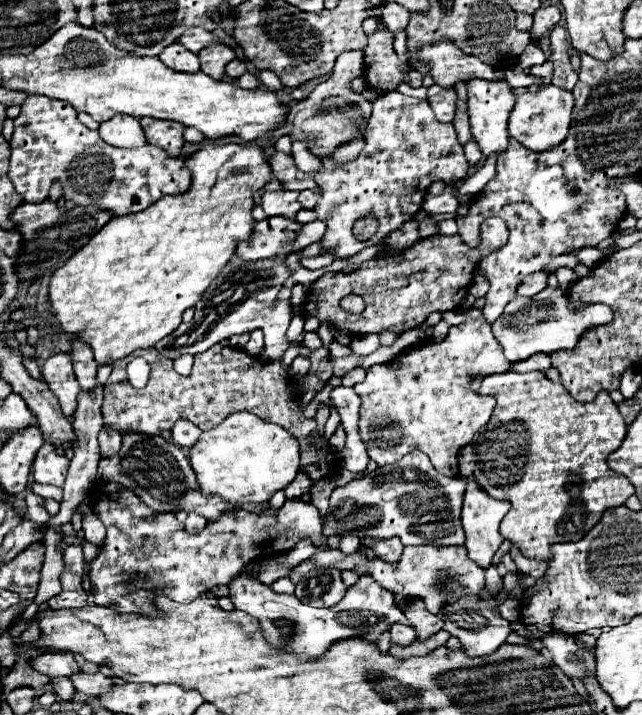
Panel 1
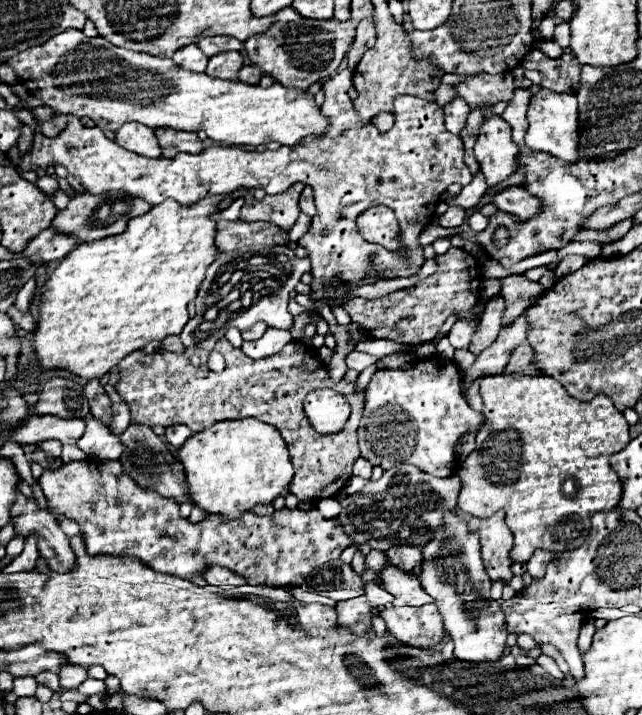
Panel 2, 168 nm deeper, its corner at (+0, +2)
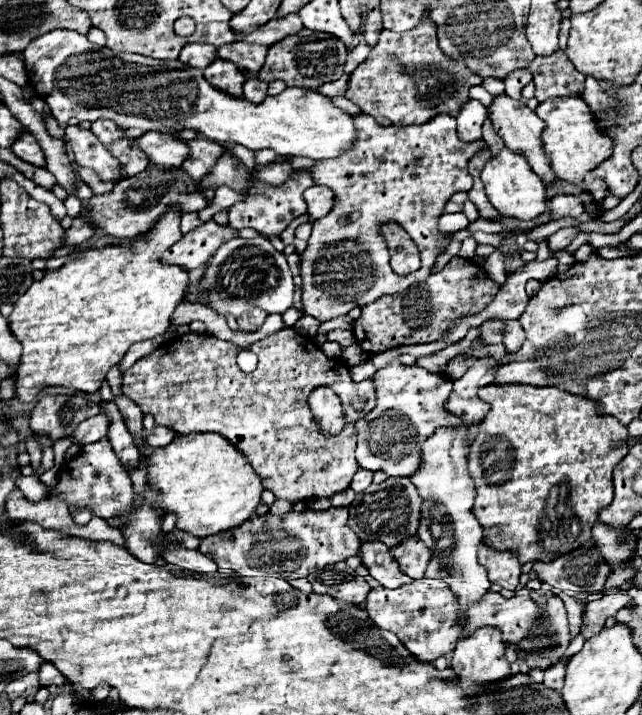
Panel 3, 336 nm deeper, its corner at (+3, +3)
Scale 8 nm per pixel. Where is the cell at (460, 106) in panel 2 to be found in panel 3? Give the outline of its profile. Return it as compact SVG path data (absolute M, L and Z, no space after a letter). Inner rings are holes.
M468 101L460 107L458 115L456 115L456 123L458 123L458 137L462 141L476 141L482 137L480 127L486 119L486 107L480 101Z

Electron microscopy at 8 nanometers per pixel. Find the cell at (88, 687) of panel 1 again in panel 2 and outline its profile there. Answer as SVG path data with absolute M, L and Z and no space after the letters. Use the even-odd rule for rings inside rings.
M65 664L59 670L59 684L63 690L73 690L77 688L83 680L87 678L87 670L83 666L73 666L73 664Z

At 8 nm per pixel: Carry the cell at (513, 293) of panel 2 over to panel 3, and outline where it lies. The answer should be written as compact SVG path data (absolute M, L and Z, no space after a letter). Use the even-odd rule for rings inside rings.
M488 319L488 321L482 323L480 335L482 335L482 339L486 339L486 345L502 343L502 339L504 339L504 325L506 325L506 319Z

